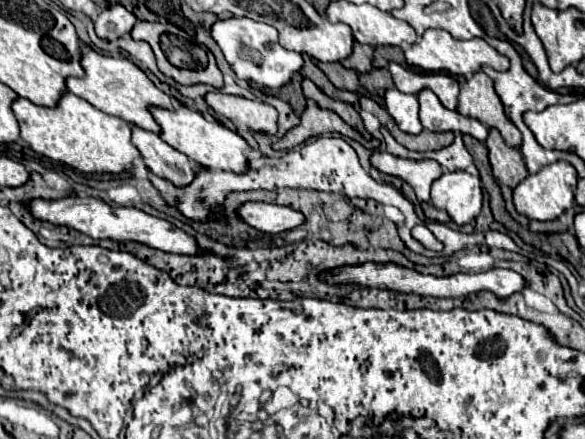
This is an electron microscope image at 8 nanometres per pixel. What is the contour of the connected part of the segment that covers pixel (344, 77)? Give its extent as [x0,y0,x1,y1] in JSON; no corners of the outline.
[318,62,364,92]

